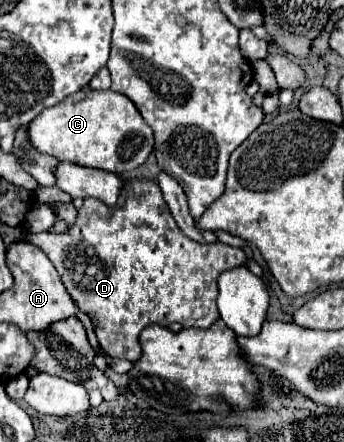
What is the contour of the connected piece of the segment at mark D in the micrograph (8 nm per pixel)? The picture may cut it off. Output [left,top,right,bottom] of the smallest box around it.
[27,179,247,361]

